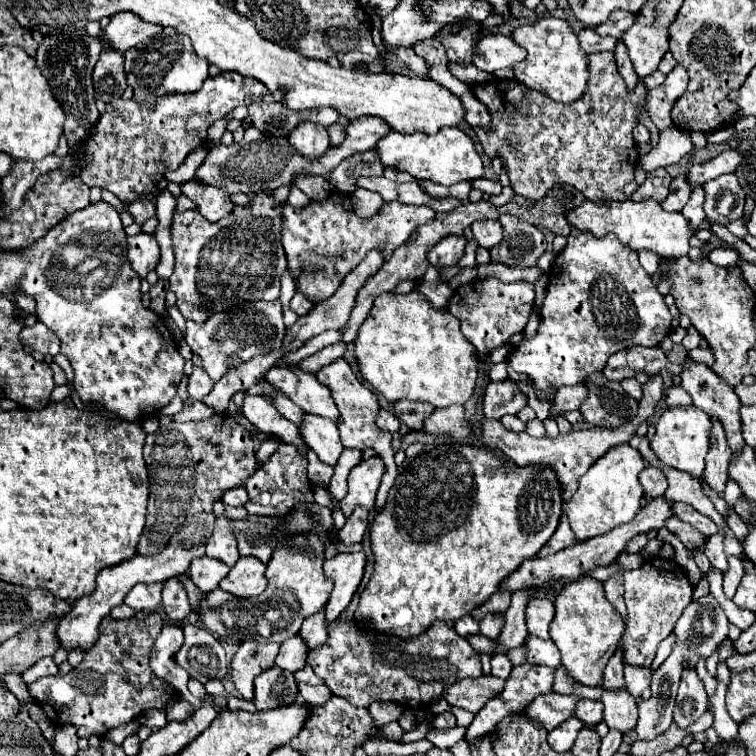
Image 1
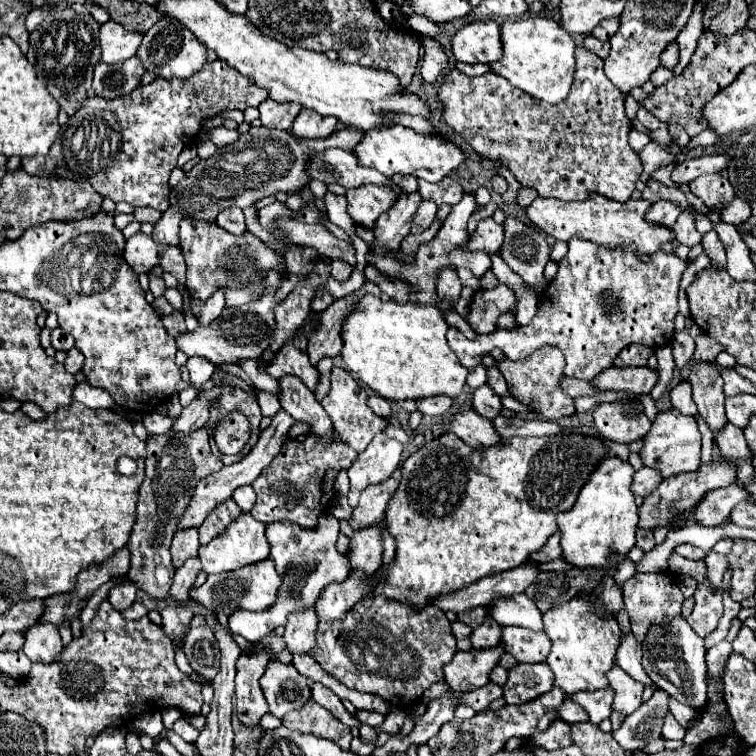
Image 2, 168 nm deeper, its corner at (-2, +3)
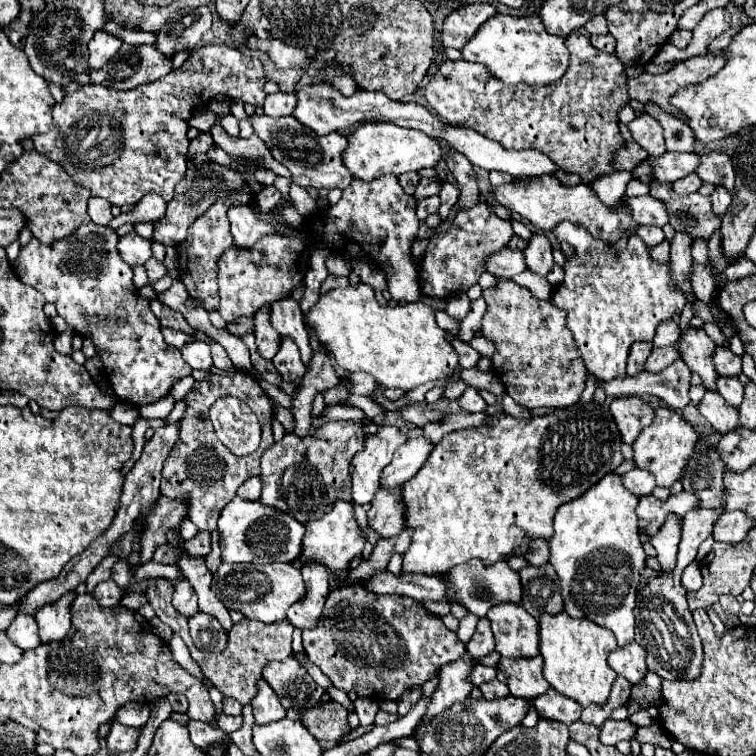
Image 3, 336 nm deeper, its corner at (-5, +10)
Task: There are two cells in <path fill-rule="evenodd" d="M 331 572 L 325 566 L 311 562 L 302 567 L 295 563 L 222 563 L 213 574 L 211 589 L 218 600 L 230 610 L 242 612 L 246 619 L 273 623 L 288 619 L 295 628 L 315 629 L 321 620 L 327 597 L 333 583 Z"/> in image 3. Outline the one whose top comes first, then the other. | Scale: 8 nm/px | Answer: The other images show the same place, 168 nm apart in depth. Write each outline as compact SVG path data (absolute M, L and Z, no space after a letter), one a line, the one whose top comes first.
M222 563L213 574L211 589L227 609L242 612L246 619L273 623L287 619L286 611L305 594L305 582L295 563Z
M314 562L299 569L305 582L305 594L301 600L290 606L286 614L288 622L303 631L315 629L315 625L321 620L326 599L333 586L333 583L330 584L333 576L325 566Z

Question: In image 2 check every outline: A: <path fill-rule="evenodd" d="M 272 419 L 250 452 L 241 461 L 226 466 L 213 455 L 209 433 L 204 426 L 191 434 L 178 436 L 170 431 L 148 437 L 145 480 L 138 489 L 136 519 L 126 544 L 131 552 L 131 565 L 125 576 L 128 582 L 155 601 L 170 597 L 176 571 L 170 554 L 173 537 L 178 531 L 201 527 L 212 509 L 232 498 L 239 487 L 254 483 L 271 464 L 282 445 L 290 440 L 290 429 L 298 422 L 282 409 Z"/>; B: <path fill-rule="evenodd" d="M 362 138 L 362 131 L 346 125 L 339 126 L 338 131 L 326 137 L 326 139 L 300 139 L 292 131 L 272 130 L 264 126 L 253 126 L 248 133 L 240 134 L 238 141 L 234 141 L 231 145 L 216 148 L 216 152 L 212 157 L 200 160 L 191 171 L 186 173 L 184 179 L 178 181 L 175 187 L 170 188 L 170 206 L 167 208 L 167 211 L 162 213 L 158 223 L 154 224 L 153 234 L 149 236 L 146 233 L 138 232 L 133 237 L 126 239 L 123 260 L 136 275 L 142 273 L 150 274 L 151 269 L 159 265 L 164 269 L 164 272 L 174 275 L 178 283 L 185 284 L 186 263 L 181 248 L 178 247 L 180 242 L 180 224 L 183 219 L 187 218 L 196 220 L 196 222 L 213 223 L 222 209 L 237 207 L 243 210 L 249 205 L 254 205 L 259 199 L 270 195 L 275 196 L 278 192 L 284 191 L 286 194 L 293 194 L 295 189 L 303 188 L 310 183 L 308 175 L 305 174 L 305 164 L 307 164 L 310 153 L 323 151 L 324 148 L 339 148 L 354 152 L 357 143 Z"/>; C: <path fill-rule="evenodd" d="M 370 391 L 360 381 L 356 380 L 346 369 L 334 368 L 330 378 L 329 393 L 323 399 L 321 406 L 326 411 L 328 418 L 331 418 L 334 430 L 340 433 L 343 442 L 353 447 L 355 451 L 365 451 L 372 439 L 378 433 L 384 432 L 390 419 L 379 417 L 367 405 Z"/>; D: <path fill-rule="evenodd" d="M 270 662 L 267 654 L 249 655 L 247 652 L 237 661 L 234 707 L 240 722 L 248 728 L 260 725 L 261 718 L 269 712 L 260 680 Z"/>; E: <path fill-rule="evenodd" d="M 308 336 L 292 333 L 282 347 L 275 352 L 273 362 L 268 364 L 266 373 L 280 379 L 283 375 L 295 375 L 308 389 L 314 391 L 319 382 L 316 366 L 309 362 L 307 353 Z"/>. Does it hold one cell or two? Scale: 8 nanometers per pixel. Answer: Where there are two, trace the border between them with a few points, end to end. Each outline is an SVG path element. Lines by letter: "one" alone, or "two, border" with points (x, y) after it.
A: two, border (224, 466), (204, 476), (195, 484), (187, 506), (176, 517), (176, 532)
B: two, border (149, 236), (161, 244), (177, 246)
C: one
D: one
E: one

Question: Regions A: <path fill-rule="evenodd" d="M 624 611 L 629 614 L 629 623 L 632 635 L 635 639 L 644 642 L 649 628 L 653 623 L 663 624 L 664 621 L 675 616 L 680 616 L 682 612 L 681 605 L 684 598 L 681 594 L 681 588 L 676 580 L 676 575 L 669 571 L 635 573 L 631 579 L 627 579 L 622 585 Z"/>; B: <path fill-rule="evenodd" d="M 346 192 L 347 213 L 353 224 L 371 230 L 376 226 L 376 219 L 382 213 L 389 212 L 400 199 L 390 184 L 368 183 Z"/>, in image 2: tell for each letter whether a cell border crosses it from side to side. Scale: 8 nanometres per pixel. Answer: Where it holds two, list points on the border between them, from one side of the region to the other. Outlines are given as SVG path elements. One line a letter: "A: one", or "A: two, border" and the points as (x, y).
A: one
B: one

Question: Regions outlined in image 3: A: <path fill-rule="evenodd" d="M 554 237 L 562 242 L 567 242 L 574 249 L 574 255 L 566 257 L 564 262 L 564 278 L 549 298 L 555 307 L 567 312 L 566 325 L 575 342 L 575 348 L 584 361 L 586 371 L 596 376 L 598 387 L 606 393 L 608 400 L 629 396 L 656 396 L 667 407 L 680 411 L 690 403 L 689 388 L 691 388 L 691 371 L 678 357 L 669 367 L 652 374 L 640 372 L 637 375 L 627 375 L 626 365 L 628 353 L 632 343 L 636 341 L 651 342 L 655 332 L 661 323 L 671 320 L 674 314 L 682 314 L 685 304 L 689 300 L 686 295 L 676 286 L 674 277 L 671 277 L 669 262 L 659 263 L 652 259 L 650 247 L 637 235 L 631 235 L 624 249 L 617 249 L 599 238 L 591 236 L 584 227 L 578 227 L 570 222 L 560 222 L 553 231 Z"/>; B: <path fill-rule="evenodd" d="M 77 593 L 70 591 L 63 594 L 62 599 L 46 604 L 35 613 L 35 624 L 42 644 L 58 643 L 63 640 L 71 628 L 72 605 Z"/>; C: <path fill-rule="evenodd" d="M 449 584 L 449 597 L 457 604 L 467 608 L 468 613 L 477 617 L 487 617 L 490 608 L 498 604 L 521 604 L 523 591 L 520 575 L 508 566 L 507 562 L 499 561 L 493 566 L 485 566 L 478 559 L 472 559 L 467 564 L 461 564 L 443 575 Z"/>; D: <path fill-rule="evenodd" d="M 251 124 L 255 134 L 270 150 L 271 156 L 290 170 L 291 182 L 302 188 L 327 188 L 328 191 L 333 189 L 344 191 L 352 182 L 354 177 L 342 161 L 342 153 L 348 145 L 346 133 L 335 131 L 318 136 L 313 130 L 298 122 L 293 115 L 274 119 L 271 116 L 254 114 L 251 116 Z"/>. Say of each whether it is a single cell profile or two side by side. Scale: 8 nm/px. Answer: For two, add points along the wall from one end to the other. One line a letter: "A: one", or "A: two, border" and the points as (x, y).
A: two, border (626, 375), (612, 378), (598, 381)
B: one
C: one
D: one

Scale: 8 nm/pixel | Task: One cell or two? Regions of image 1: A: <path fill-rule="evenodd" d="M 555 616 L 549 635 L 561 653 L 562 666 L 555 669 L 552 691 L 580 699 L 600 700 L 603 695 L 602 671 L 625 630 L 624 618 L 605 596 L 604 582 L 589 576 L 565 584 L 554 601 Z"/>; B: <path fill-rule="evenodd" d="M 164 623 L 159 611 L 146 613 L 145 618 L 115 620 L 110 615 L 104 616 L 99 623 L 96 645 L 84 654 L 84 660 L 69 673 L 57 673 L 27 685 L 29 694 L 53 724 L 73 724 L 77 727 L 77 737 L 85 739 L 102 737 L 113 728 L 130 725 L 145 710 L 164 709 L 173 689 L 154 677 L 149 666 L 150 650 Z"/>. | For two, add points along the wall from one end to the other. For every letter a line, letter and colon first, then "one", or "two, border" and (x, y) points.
A: two, border (562, 664), (566, 671), (577, 681), (587, 685), (599, 685)
B: one

